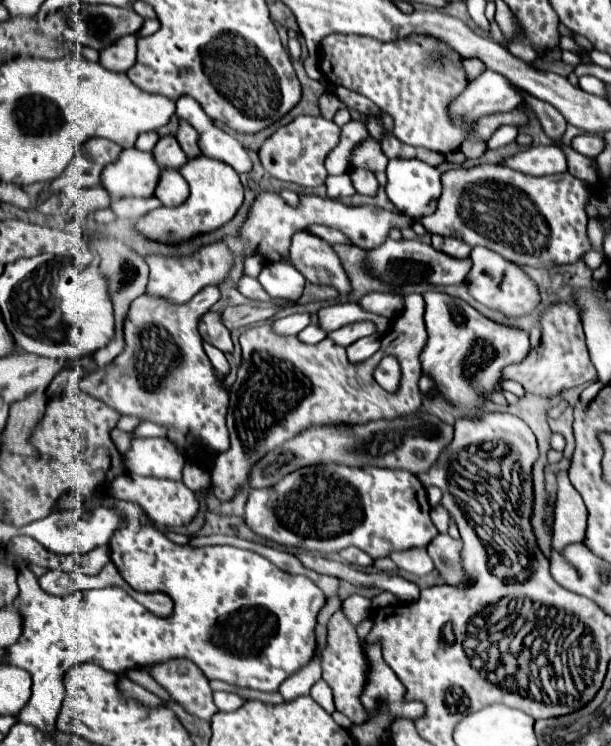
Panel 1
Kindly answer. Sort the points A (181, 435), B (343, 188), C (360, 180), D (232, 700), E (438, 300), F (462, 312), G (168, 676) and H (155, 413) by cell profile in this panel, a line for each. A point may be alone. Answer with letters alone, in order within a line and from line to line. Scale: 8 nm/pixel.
A H
B
C
D
E F
G

